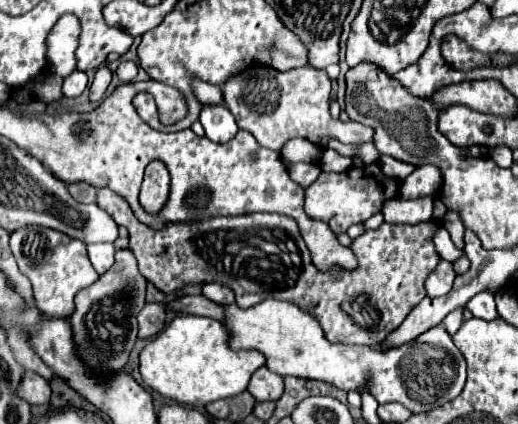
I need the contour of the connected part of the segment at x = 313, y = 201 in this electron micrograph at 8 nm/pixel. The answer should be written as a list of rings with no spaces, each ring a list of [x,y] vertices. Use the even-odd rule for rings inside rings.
[[[378,165],[350,167],[344,173],[320,173],[320,177],[306,189],[304,209],[312,219],[326,221],[334,233],[344,233],[350,225],[364,223],[378,213],[384,201],[398,195],[398,181],[386,177]]]

